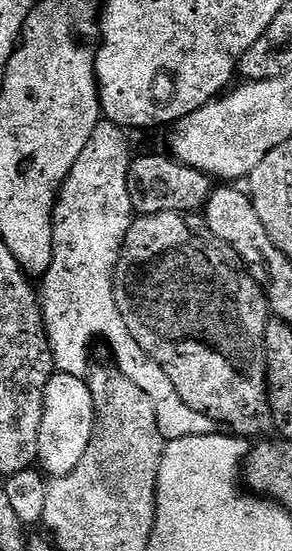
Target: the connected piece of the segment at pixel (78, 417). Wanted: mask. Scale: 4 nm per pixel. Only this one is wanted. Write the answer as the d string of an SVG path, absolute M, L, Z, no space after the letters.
M54 372L45 392L43 423L39 427L39 451L37 452L40 468L50 478L62 477L75 471L75 467L79 467L79 459L87 455L87 447L93 438L94 423L95 403L91 399L88 380Z

